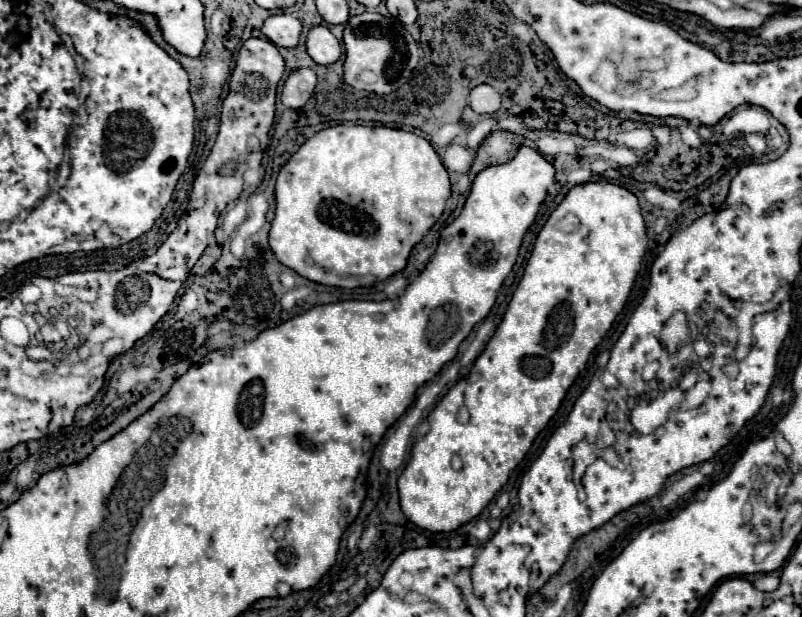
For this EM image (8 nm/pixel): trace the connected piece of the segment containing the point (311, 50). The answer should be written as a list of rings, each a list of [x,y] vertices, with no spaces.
[[[314,26],[306,38],[308,54],[316,64],[334,64],[342,56],[342,46],[326,26]]]

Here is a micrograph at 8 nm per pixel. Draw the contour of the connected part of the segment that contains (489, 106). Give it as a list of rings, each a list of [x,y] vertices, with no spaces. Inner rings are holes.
[[[480,84],[470,92],[468,106],[478,114],[494,114],[500,110],[500,94],[492,86]]]

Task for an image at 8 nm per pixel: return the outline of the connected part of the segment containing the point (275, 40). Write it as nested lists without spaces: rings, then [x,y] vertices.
[[[272,14],[262,26],[262,34],[276,46],[294,48],[302,34],[302,22],[292,14]]]

